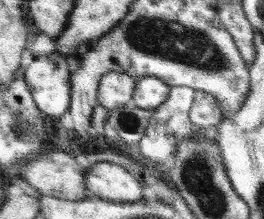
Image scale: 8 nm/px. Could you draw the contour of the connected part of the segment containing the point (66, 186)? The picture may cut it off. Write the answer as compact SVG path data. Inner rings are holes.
M52 150L38 160L32 160L22 166L21 177L28 182L32 188L36 188L43 196L67 199L80 202L88 200L87 188L85 185L85 174L87 169L79 165L72 153L61 150Z

